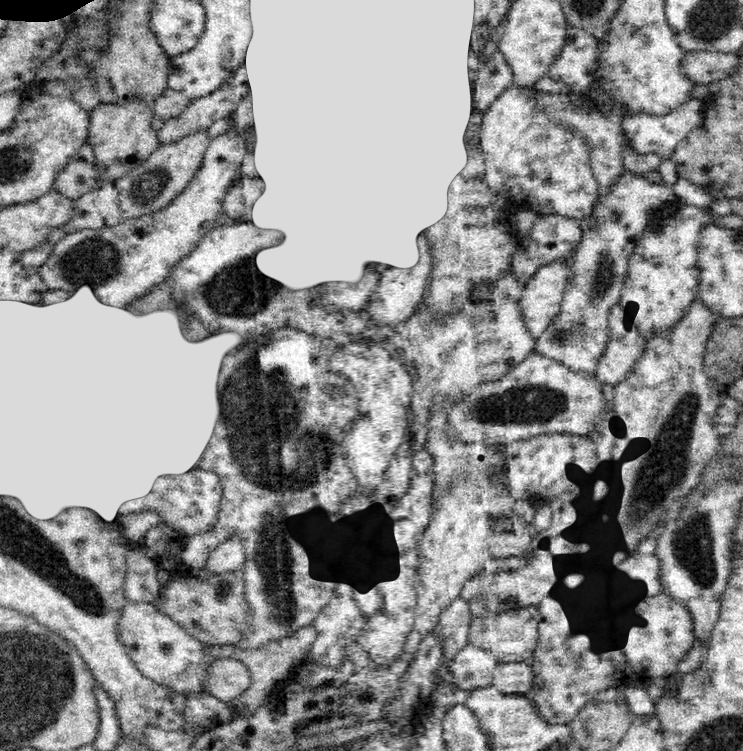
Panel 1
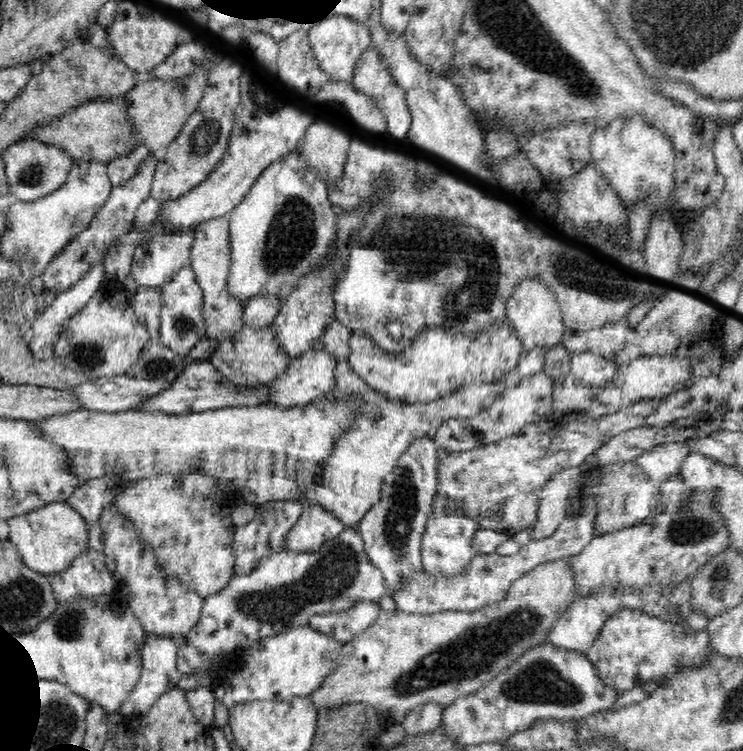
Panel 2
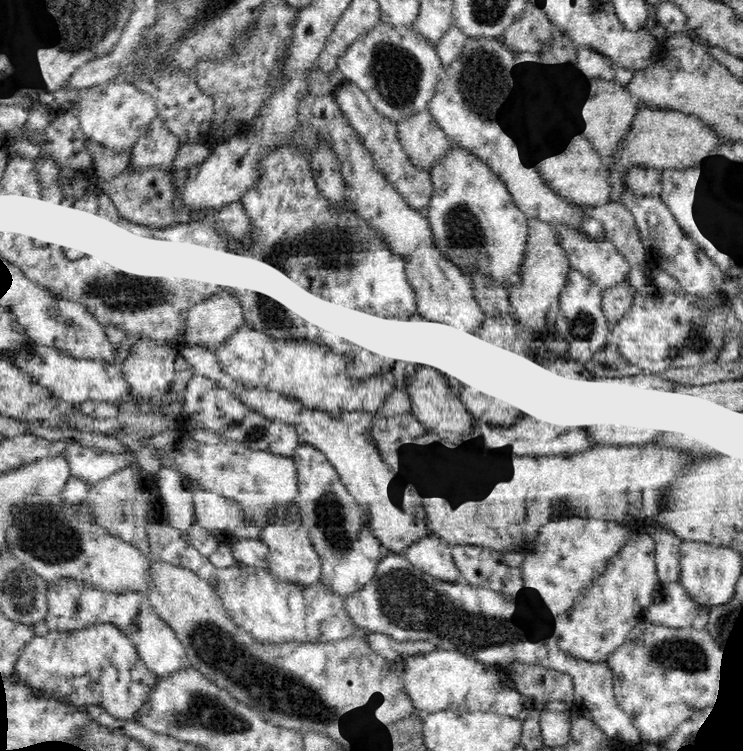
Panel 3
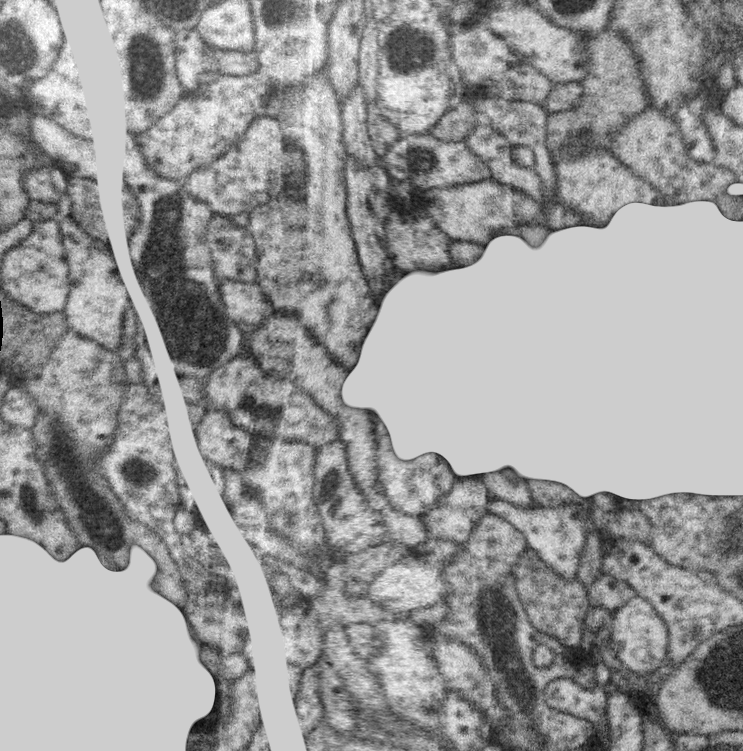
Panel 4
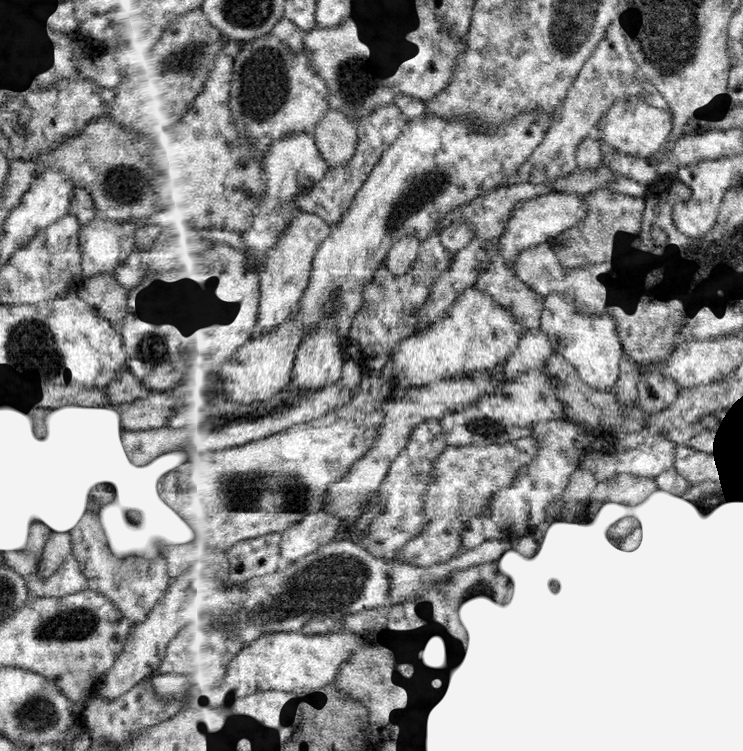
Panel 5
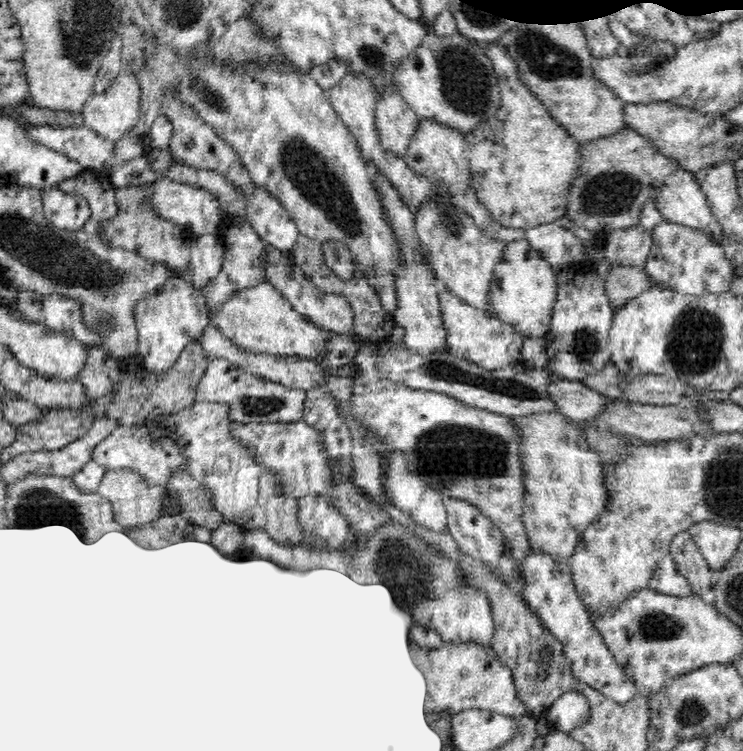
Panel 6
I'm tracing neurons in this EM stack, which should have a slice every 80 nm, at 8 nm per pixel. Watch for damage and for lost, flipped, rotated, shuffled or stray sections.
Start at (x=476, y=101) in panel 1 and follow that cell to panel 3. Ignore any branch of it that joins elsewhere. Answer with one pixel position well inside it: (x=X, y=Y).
(x=667, y=546)

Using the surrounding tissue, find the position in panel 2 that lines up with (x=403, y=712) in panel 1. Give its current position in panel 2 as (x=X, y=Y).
(x=713, y=401)

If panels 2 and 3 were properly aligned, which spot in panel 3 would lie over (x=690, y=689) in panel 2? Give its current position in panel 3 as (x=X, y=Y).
(x=46, y=703)

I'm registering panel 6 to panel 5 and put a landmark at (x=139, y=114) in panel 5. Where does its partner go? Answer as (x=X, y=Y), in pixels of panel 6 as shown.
(x=601, y=131)

